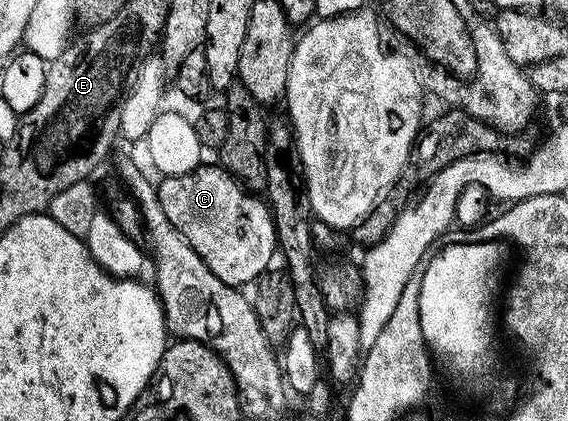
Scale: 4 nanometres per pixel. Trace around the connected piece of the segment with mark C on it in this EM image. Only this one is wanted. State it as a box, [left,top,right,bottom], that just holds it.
[157,165,278,289]

